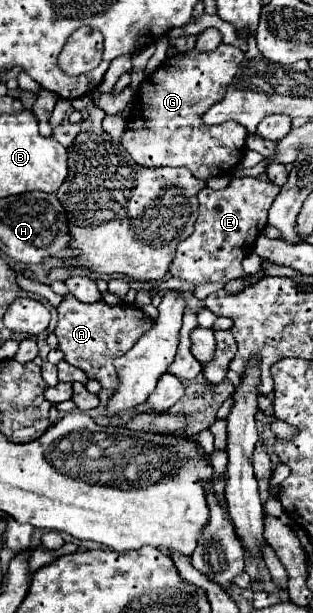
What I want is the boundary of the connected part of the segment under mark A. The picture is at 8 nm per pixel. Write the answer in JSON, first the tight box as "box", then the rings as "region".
{"box":[54,294,154,388],"region":[[[66,294],[58,310],[58,326],[54,330],[58,338],[58,348],[64,352],[64,360],[80,370],[86,372],[88,378],[98,380],[102,388],[116,388],[114,386],[114,358],[124,356],[140,336],[144,336],[154,322],[146,318],[140,308],[120,304],[108,306],[106,302],[80,302],[72,294]]]}

